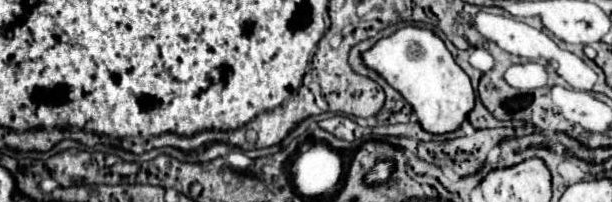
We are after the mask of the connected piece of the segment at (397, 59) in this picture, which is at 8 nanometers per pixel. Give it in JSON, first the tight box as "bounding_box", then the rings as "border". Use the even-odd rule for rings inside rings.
{"bounding_box":[361,26,475,134],"border":[[[417,26],[399,28],[395,34],[381,38],[371,50],[363,52],[361,56],[365,66],[379,72],[395,90],[401,92],[401,96],[413,106],[421,128],[429,134],[447,134],[457,130],[475,106],[475,94],[469,76],[455,64],[443,40],[431,30]],[[411,44],[421,46],[421,58],[411,58]]]}

